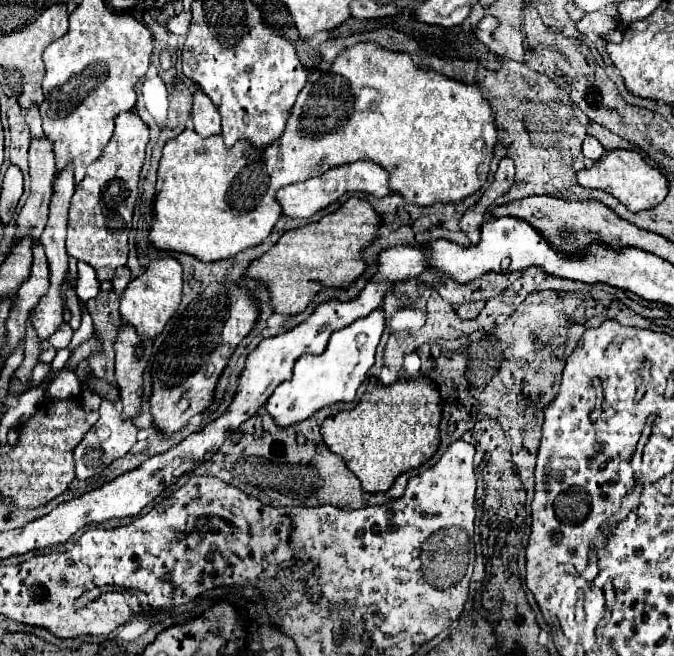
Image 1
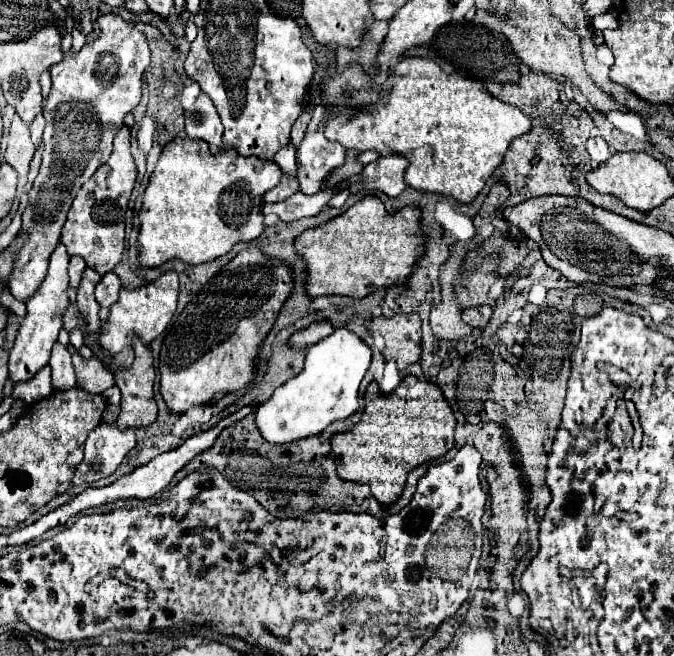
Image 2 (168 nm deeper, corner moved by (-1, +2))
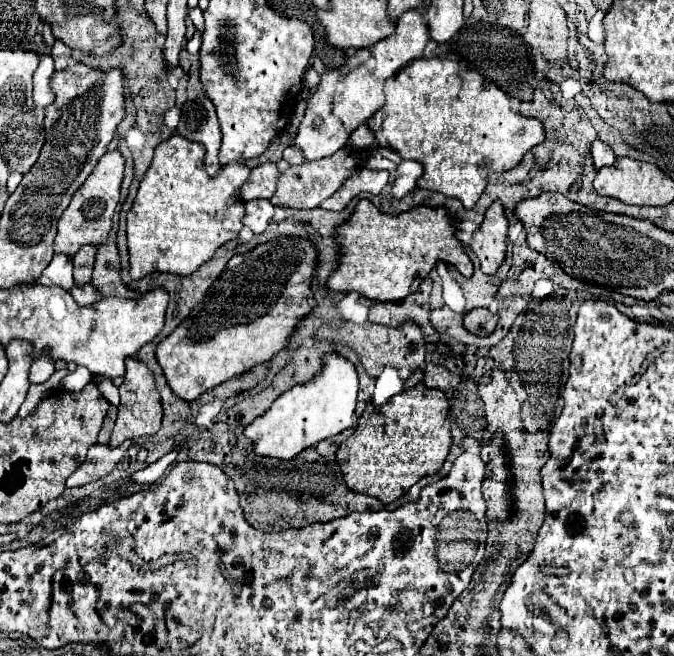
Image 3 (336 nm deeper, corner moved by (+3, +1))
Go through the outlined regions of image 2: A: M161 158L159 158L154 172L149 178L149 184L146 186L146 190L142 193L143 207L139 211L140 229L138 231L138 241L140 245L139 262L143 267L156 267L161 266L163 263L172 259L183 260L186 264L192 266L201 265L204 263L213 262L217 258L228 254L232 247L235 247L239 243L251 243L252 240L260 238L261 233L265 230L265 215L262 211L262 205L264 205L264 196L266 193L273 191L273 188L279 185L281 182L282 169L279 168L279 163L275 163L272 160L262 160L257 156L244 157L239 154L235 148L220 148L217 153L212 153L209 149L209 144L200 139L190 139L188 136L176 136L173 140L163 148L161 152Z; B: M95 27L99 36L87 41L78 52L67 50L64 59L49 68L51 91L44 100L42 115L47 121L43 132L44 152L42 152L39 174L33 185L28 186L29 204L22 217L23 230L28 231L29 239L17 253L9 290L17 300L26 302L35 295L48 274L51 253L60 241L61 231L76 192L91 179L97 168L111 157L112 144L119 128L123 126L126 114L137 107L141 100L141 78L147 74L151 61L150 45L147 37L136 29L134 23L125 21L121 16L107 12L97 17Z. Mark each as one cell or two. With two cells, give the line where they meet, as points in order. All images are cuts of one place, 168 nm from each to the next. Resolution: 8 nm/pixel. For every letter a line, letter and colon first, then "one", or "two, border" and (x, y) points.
A: one
B: one

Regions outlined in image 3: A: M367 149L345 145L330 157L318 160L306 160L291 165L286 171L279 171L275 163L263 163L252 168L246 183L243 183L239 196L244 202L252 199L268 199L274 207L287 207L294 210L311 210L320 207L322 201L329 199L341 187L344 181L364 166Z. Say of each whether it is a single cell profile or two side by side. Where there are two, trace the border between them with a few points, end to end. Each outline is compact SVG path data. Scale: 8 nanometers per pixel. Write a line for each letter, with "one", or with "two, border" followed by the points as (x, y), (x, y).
A: two, border (280, 173), (275, 179), (274, 191), (269, 199)

